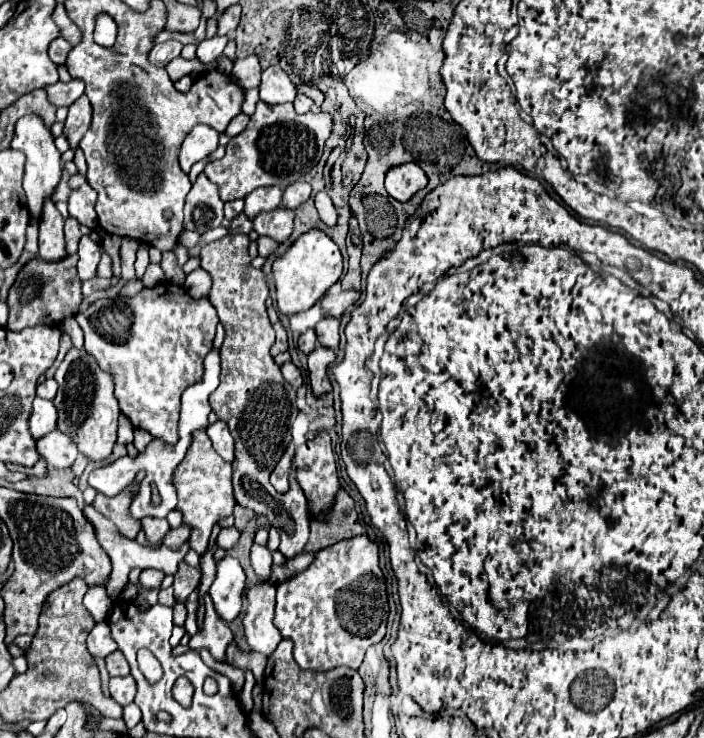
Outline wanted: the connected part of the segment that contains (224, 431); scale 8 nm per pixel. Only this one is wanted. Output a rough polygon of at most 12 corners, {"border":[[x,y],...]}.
{"border":[[225,422],[207,426],[213,450],[233,462],[233,436]]}

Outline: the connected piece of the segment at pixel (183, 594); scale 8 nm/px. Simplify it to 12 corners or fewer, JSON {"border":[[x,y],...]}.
{"border":[[181,562],[173,582],[175,600],[185,604],[201,570]]}

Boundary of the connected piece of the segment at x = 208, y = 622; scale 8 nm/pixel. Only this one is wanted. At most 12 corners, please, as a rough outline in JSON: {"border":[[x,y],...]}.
{"border":[[205,596],[203,630],[189,640],[191,650],[209,648],[215,660],[225,660],[233,642],[231,628],[219,618]]}

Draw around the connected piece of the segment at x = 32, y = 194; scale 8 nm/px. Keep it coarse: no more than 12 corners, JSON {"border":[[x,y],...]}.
{"border":[[35,114],[17,122],[11,148],[27,158],[23,190],[31,216],[55,194],[63,163]]}

